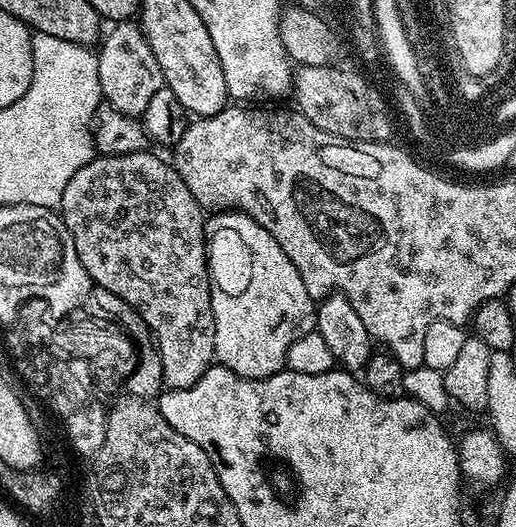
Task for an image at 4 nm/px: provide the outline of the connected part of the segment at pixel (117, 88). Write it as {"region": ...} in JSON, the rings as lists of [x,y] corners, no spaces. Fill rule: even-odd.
{"region":[[[138,21],[117,22],[110,29],[108,34],[106,31],[97,50],[99,83],[103,98],[106,105],[121,111],[122,114],[141,116],[145,108],[149,108],[149,100],[153,100],[153,92],[157,92],[165,85],[163,72]]]}

